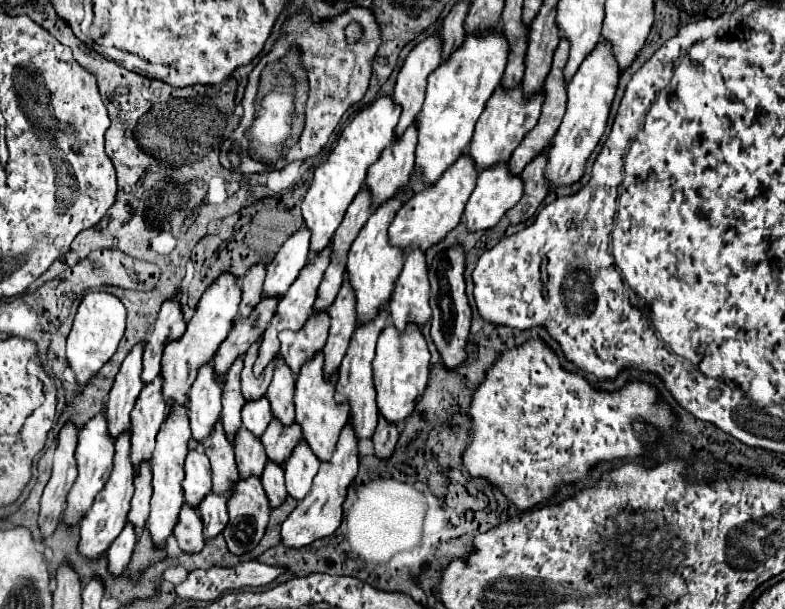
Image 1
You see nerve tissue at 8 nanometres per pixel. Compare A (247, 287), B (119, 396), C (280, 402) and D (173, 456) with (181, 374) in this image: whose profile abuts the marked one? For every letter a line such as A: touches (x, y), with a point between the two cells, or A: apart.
A: touches (240, 297)
B: apart
C: apart
D: touches (176, 404)

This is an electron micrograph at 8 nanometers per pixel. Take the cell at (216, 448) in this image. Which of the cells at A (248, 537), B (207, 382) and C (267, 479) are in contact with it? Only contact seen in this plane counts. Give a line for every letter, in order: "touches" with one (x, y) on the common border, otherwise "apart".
A: touches (233, 487)
B: touches (211, 432)
C: apart

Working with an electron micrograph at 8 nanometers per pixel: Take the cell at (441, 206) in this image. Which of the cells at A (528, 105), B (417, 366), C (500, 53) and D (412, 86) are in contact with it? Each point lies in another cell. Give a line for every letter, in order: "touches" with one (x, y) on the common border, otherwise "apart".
A: touches (473, 161)
B: apart
C: touches (444, 171)
D: apart

